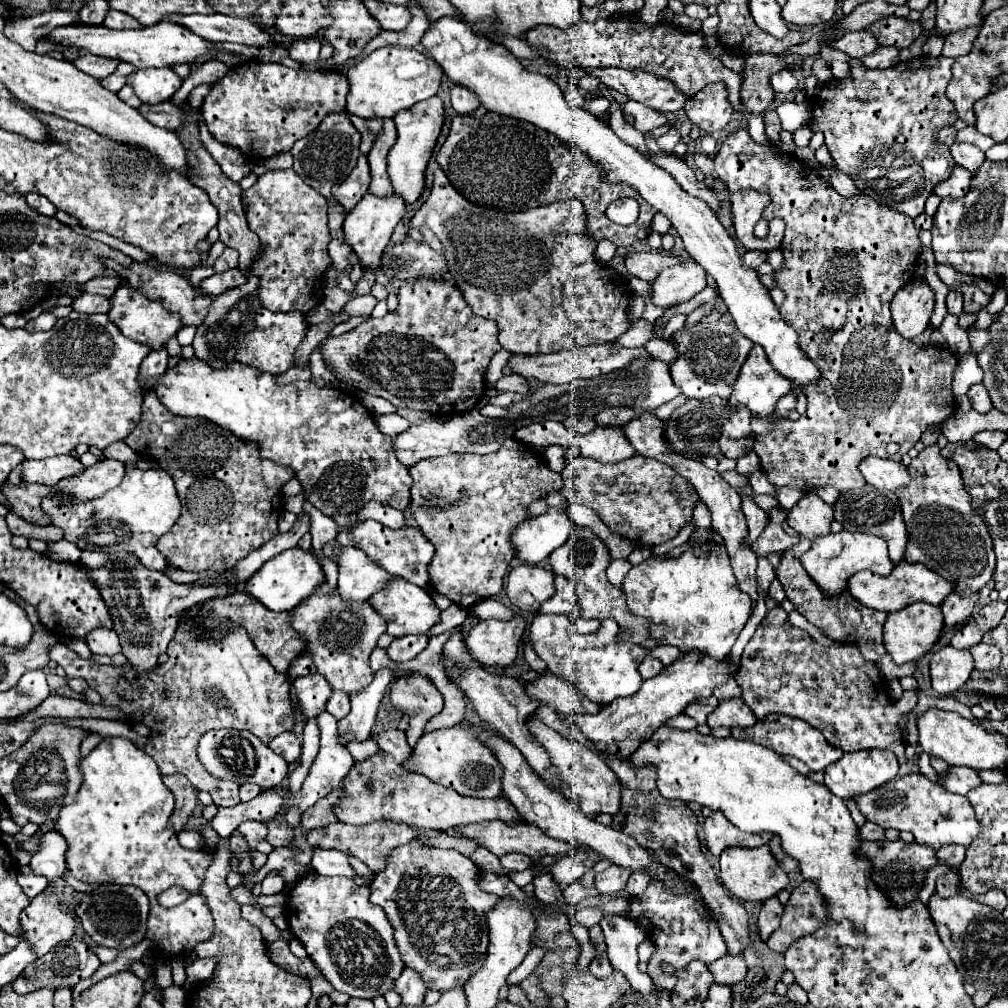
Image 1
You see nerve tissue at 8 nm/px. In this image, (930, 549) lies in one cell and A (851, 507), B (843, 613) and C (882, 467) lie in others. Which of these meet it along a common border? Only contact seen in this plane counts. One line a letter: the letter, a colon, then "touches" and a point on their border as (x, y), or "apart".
A: touches (904, 523)
B: apart
C: touches (909, 482)

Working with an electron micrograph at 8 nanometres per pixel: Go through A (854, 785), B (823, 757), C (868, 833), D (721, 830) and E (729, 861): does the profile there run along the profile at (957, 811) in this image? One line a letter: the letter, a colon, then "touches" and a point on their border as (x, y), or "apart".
A: touches (874, 788)
B: apart
C: touches (876, 824)
D: apart
E: apart

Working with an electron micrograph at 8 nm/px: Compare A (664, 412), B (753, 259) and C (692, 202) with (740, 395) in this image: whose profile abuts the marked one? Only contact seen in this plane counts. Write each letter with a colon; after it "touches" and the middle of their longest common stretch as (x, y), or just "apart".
A: apart
B: apart
C: touches (772, 365)

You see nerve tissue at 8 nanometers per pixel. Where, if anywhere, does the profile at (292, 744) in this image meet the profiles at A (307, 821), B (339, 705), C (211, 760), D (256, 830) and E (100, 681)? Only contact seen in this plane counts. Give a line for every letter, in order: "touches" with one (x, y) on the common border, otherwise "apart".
A: apart
B: apart
C: touches (279, 755)
D: apart
E: touches (279, 734)

